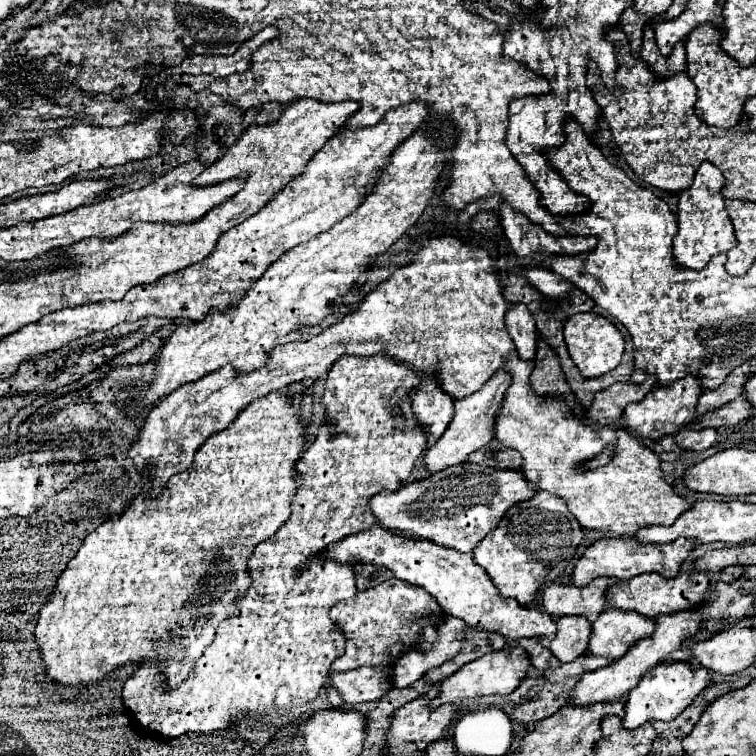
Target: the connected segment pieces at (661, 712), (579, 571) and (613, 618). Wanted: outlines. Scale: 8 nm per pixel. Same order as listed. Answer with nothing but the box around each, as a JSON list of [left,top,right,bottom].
[[622,662,710,730],[572,536,694,586],[590,608,656,660]]

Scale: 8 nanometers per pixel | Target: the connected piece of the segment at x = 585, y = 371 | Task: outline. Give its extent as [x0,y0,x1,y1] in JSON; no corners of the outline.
[564,312,624,378]

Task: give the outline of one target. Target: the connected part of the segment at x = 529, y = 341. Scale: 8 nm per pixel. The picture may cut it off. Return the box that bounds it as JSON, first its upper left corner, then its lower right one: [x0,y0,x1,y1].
[506,304,538,360]

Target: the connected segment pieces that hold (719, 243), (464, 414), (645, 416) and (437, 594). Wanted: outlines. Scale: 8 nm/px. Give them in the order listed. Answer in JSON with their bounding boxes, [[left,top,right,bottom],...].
[[674,162,738,270],[424,368,512,472],[622,376,702,442],[324,524,556,640]]

